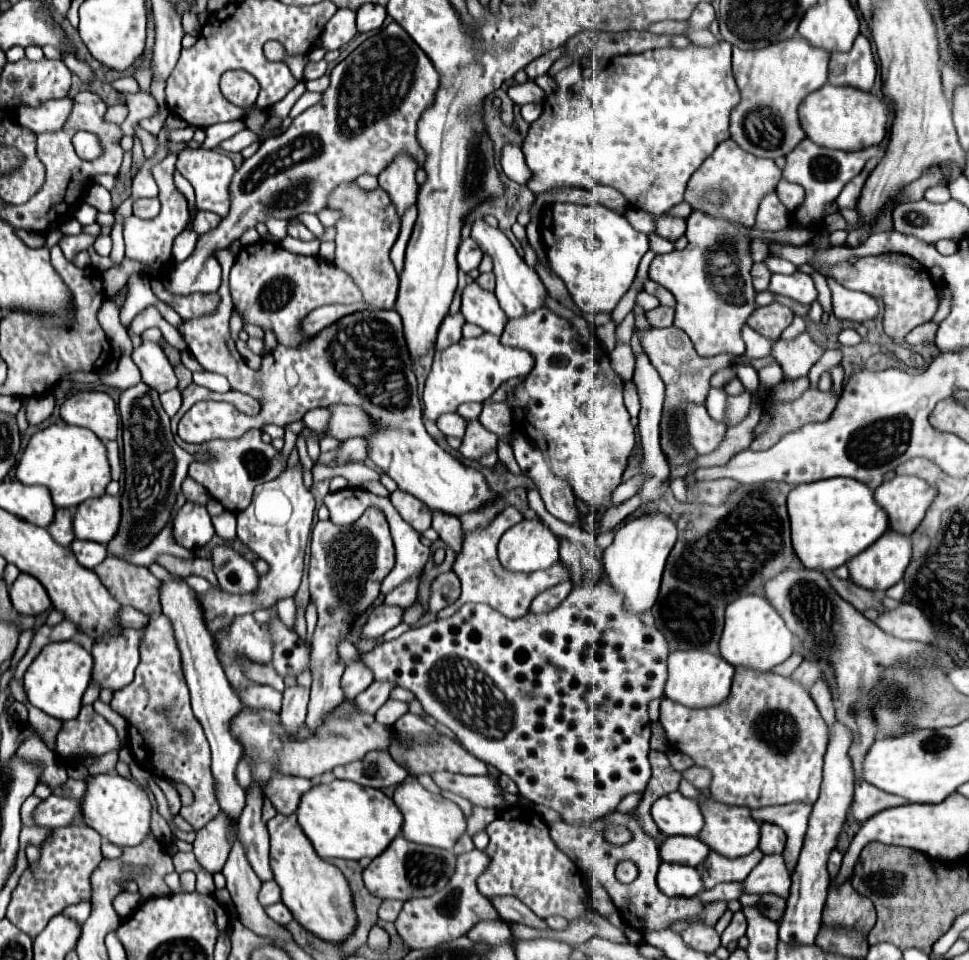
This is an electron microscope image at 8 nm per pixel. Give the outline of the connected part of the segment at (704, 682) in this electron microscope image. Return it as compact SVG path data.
M676 650L668 656L668 678L664 686L664 696L688 708L716 706L724 702L724 698L730 694L732 676L734 666L730 666L722 656L714 656L704 650Z

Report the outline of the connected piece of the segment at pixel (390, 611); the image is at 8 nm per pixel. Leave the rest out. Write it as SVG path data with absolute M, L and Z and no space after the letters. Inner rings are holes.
M378 606L372 610L362 634L364 638L378 638L384 636L390 628L402 622L404 610L396 610L396 606Z

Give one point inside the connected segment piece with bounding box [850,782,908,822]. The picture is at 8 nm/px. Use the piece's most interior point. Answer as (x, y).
(868, 800)

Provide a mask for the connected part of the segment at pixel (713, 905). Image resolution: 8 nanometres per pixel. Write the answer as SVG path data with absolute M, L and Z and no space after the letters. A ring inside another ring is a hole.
M718 900L718 902L710 902L708 906L706 906L706 910L704 910L704 922L706 924L710 924L710 926L714 926L716 924L716 920L724 914L724 910L728 908L728 902L726 900Z

